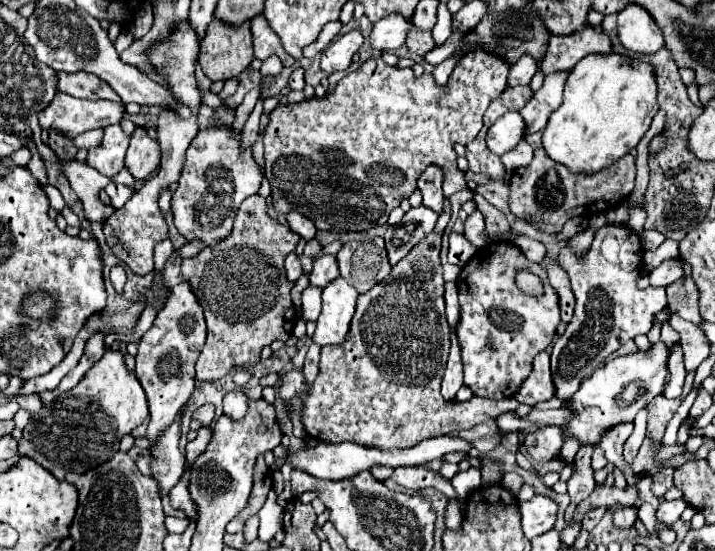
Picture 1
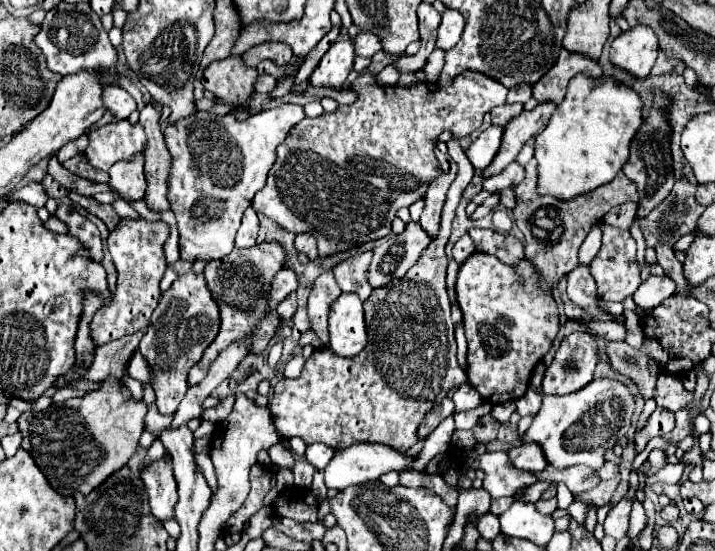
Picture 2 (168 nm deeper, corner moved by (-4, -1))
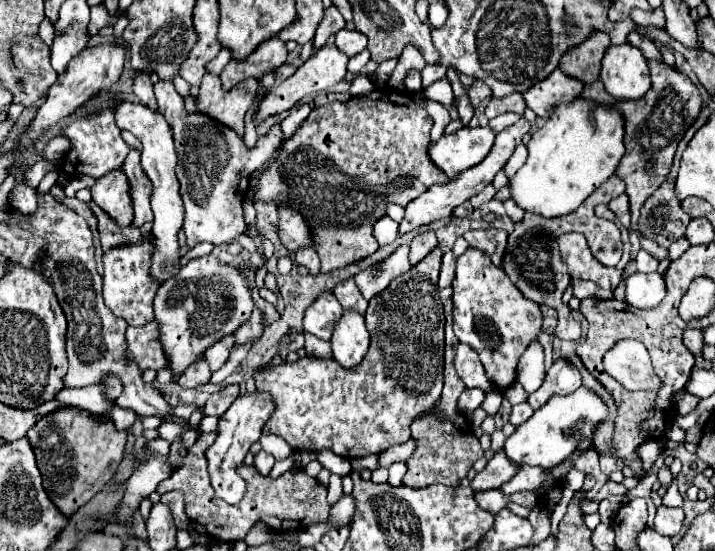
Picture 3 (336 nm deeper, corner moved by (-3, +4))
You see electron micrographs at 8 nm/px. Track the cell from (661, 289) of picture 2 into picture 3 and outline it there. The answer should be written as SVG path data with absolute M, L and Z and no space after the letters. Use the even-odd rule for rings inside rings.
M634 273L626 281L626 301L638 309L652 309L666 295L666 281L660 273Z

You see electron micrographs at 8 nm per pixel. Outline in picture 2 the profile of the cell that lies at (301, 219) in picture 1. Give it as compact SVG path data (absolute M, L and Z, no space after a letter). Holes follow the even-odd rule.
M297 234L295 236L295 248L297 252L303 252L307 254L309 260L315 260L319 254L317 254L317 244L315 244L315 238L311 234Z

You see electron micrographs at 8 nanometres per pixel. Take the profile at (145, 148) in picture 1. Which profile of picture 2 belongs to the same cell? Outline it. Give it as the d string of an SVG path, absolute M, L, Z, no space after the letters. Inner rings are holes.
M141 152L125 162L117 162L109 170L109 186L125 202L141 200L145 194L145 172L141 170Z

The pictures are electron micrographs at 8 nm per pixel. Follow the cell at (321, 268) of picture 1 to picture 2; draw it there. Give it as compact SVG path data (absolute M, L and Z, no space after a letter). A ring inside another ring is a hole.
M323 272L309 294L309 304L307 304L307 314L309 314L309 324L311 330L321 338L323 344L329 342L329 332L327 332L327 314L331 304L339 298L341 288L337 286L337 280L333 278L333 272Z

